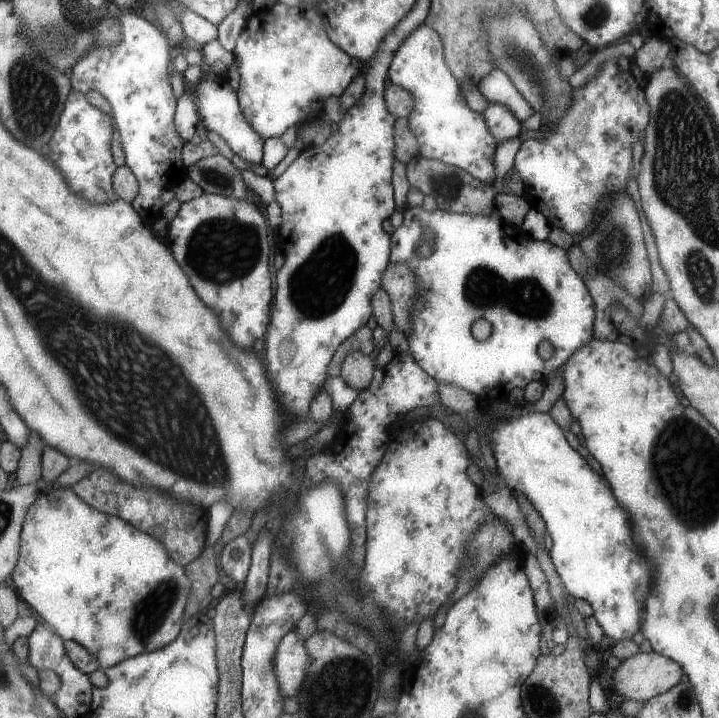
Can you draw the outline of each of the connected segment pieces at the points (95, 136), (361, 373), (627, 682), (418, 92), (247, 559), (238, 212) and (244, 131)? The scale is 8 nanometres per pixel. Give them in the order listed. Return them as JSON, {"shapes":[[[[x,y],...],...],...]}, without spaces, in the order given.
{"shapes":[[[[72,90],[59,122],[60,130],[56,130],[56,138],[52,138],[50,158],[60,164],[72,190],[76,190],[80,196],[84,196],[88,200],[96,200],[96,202],[116,200],[118,195],[115,193],[115,188],[112,188],[112,172],[116,173],[117,170],[116,164],[112,160],[112,152],[110,152],[114,122],[110,118],[110,114],[92,106],[82,96],[82,92]]],[[[356,350],[356,352],[348,352],[348,356],[342,362],[340,375],[347,379],[348,386],[361,393],[372,384],[374,371],[374,357],[366,356]]],[[[656,651],[638,653],[622,661],[615,670],[613,692],[624,699],[644,700],[668,692],[684,676],[683,666]]],[[[420,24],[395,52],[388,76],[391,82],[412,92],[416,104],[407,116],[411,130],[419,140],[419,157],[440,160],[450,166],[462,168],[488,185],[496,185],[494,154],[496,138],[480,112],[468,107],[460,96],[458,80],[448,70],[444,60],[443,38],[432,26]]],[[[245,533],[232,540],[222,548],[219,555],[219,566],[240,586],[251,568],[252,547],[247,537]]],[[[203,193],[189,202],[182,203],[176,218],[169,223],[167,238],[170,238],[172,250],[176,250],[176,260],[182,262],[184,270],[192,278],[196,292],[208,306],[212,306],[222,322],[230,328],[232,340],[242,348],[252,348],[254,340],[265,336],[268,323],[271,322],[272,300],[272,273],[270,272],[270,242],[268,242],[268,224],[258,212],[256,204],[244,198],[232,198],[222,195]]],[[[210,71],[206,80],[200,80],[192,88],[196,102],[198,102],[198,114],[200,114],[200,120],[204,126],[203,132],[209,130],[216,132],[224,138],[234,154],[251,164],[261,164],[265,139],[250,126],[243,115],[236,92],[230,85],[228,74],[216,78],[215,74]]]]}

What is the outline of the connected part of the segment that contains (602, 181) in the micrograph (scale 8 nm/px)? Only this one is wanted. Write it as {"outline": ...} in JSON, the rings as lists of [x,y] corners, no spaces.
{"outline":[[[619,56],[603,62],[598,74],[584,86],[575,88],[572,104],[566,110],[566,116],[548,130],[544,124],[544,140],[530,138],[524,140],[516,153],[514,170],[518,172],[524,183],[525,198],[546,216],[552,227],[560,228],[568,234],[578,234],[586,228],[592,218],[594,206],[598,198],[612,192],[622,190],[632,174],[632,142],[640,136],[640,132],[648,124],[648,108],[646,88],[650,84],[650,76],[634,61],[634,57]]]}

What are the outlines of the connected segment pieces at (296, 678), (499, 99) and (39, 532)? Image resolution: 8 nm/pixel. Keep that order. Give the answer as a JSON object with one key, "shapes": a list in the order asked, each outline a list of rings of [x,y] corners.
{"shapes":[[[[293,629],[283,638],[275,656],[276,675],[284,694],[295,697],[303,688],[312,666],[306,640]]],[[[500,69],[492,70],[477,88],[488,101],[507,106],[516,118],[524,120],[534,114],[528,100],[516,90],[512,80]]],[[[50,486],[46,487],[28,508],[20,536],[19,558],[11,574],[12,582],[18,590],[18,594],[36,610],[36,614],[46,622],[48,627],[54,630],[57,635],[60,635],[60,638],[63,638],[64,641],[74,640],[80,646],[84,646],[98,660],[99,668],[103,671],[127,658],[164,648],[182,632],[183,624],[181,620],[188,602],[188,596],[190,596],[190,580],[186,576],[185,566],[180,566],[171,558],[170,552],[158,538],[144,534],[138,527],[126,522],[119,516],[108,516],[108,514],[98,512],[96,508],[82,501],[72,491],[71,487],[52,488]]]]}

